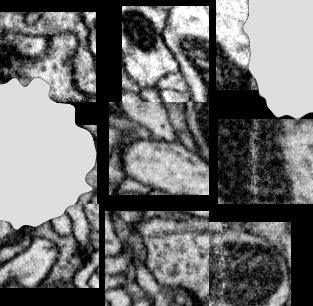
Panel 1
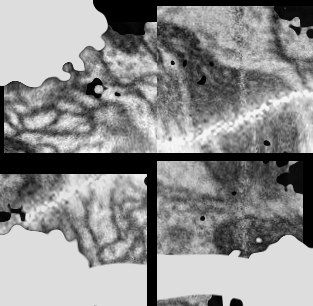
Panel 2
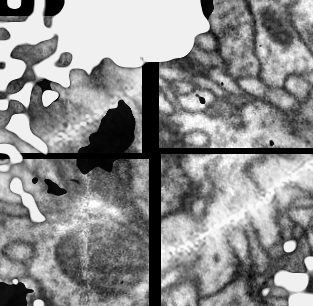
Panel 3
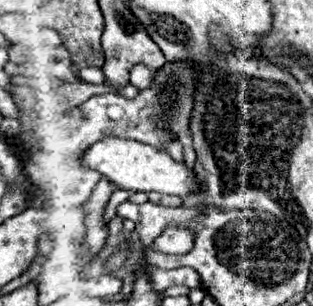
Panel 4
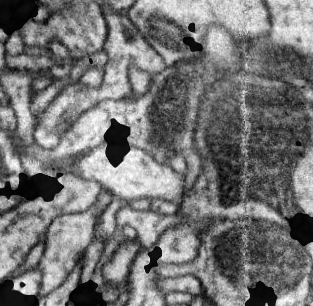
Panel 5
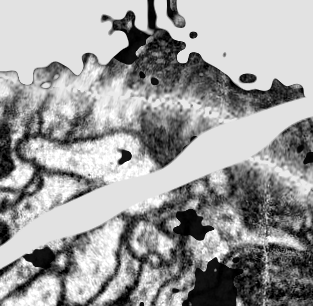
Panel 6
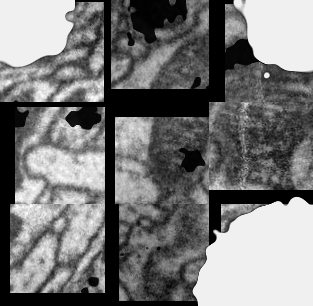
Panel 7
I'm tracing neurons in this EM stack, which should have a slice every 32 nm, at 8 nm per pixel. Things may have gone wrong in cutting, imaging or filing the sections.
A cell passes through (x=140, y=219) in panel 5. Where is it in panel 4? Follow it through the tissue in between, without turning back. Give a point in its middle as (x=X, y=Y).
(x=251, y=263)

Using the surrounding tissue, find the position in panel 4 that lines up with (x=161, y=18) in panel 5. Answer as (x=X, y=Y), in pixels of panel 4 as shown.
(x=160, y=10)

